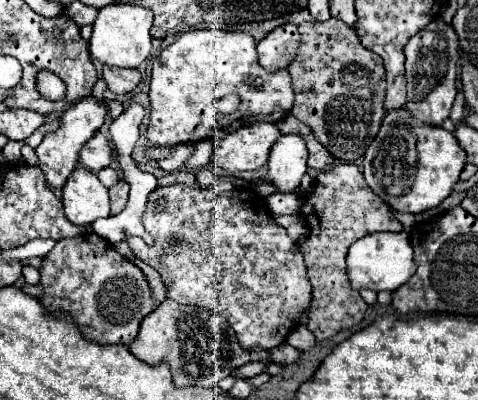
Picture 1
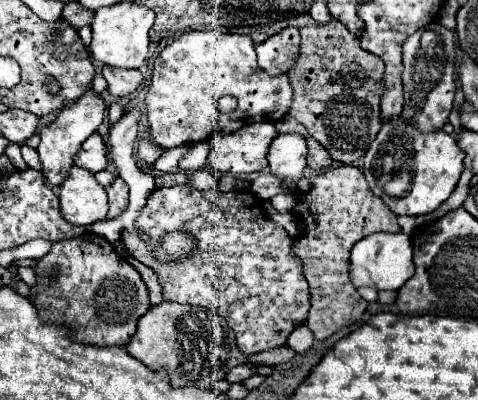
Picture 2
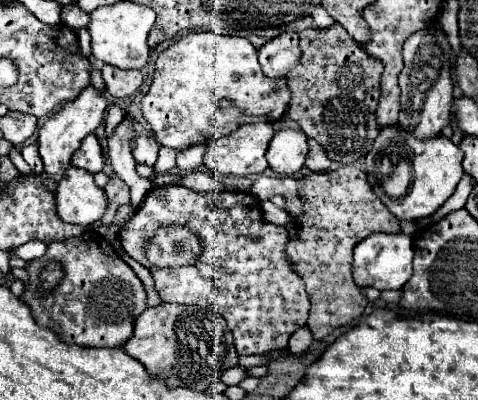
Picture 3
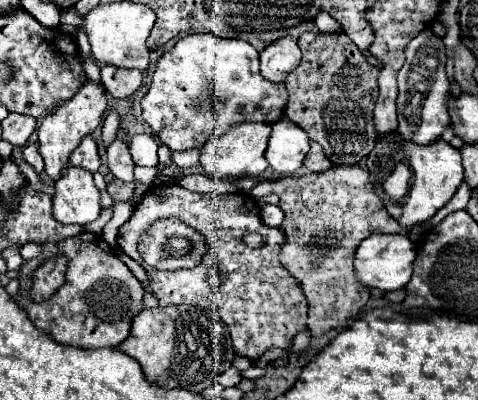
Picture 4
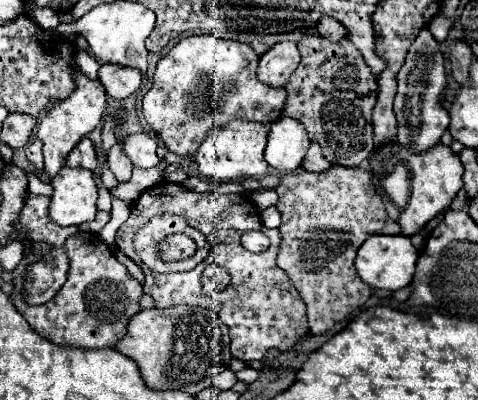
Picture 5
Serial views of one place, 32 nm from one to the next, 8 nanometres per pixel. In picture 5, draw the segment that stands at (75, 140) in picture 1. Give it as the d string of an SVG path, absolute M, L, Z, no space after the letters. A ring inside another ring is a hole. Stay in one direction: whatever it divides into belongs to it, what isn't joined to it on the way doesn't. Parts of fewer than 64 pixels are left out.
M76 74L76 90L62 102L56 102L46 116L42 118L38 126L38 138L42 140L42 154L44 154L44 170L48 176L56 176L60 168L66 164L66 158L70 150L86 136L90 134L102 120L102 114L106 110L106 92L104 86L98 80L88 80L84 74Z

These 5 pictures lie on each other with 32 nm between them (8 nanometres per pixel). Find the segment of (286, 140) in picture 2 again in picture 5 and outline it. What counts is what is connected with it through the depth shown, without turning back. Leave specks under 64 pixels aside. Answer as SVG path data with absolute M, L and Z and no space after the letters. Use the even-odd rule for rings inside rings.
M282 116L270 126L264 158L276 172L290 174L300 168L308 148L310 138L302 124L288 116Z

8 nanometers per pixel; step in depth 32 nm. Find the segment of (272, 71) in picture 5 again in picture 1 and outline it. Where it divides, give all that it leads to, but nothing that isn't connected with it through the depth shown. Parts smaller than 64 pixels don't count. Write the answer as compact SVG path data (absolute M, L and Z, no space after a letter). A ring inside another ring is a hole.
M286 22L274 28L258 42L260 64L266 70L286 68L292 62L292 58L296 56L298 44L300 44L300 34L296 30L296 24Z

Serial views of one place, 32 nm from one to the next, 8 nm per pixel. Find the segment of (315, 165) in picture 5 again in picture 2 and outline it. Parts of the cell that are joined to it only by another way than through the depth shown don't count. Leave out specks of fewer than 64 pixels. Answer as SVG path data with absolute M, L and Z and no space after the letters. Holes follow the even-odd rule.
M306 136L306 142L308 142L308 166L312 170L320 172L320 170L326 170L326 168L330 168L334 164L332 158L328 156L326 148L320 146L312 136Z

